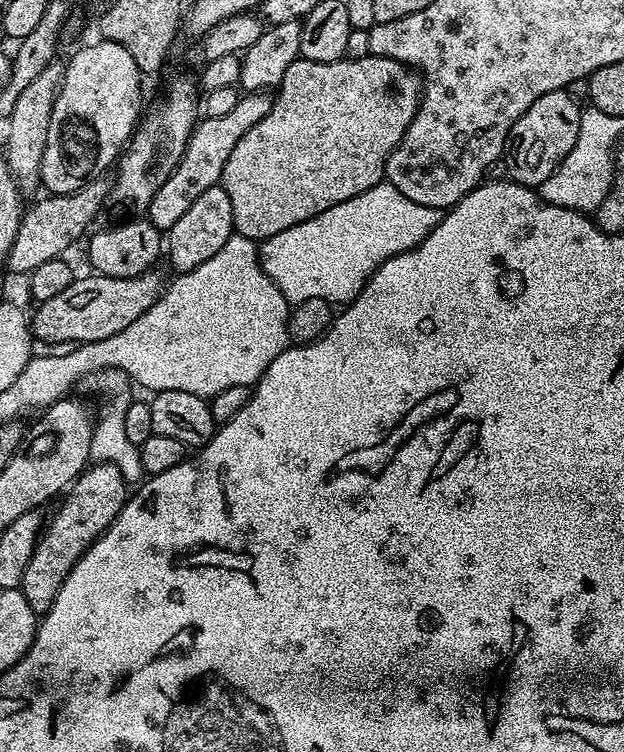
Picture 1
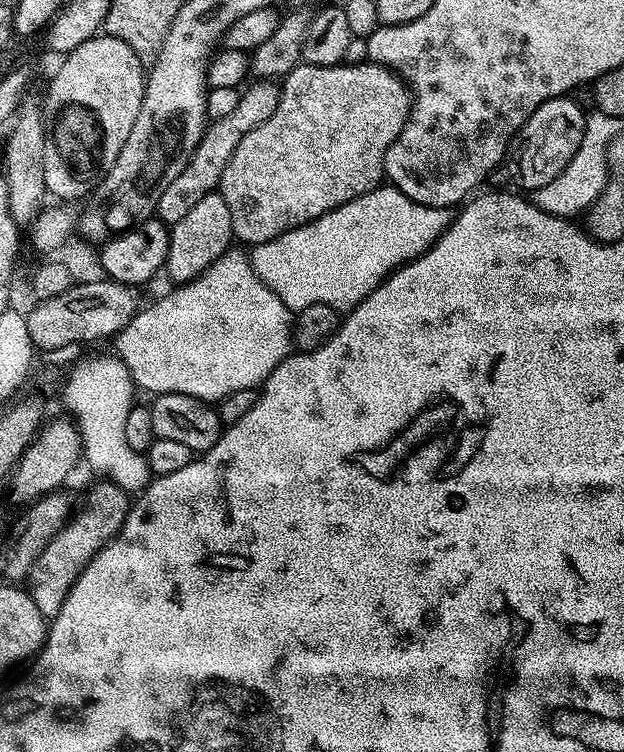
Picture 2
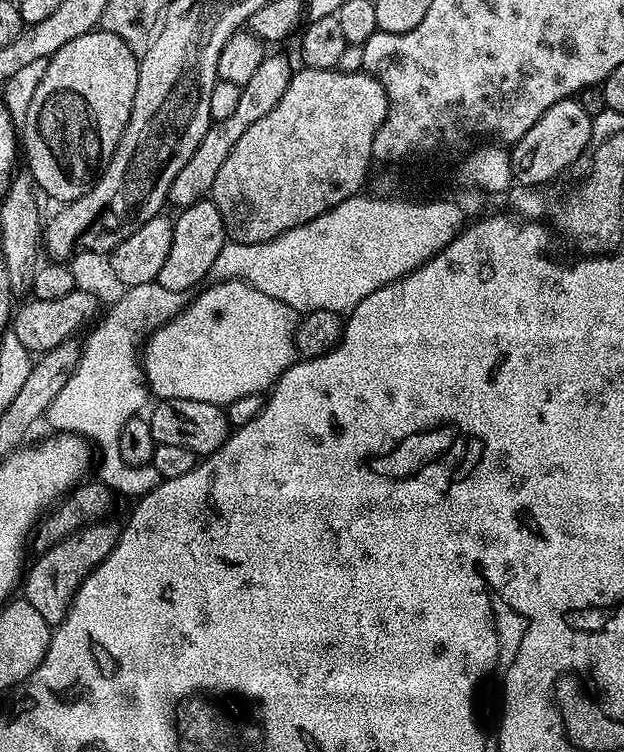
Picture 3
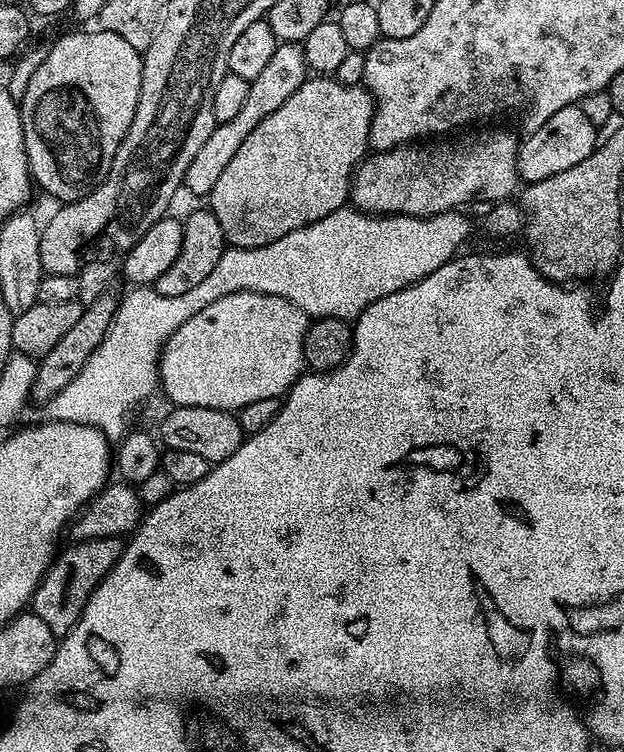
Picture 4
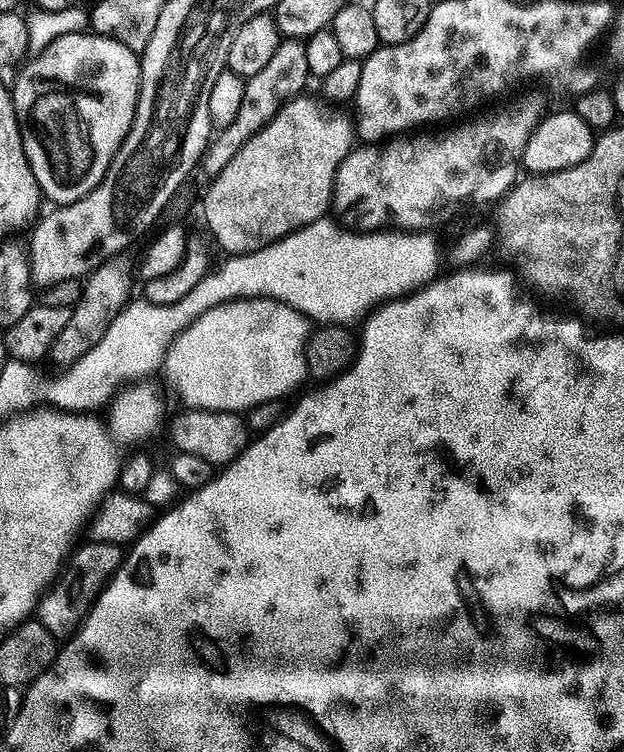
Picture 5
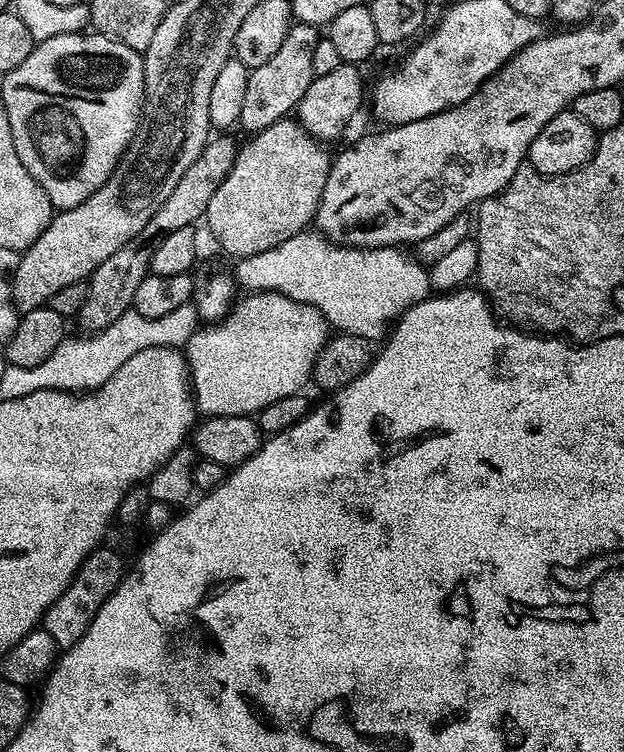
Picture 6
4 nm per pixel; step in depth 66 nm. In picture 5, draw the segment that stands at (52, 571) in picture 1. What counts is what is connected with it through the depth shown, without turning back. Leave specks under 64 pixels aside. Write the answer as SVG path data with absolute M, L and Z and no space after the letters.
M96 540L84 543L69 555L66 567L56 577L52 587L41 596L34 613L35 619L60 642L79 632L80 625L88 616L93 602L99 598L102 589L119 570L120 563L126 555L125 549L118 544L107 544Z

